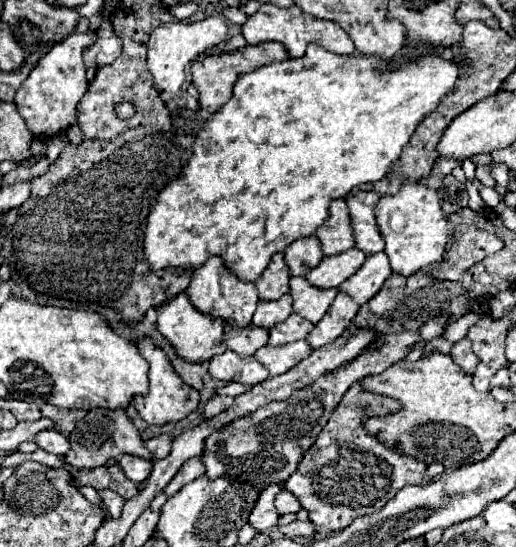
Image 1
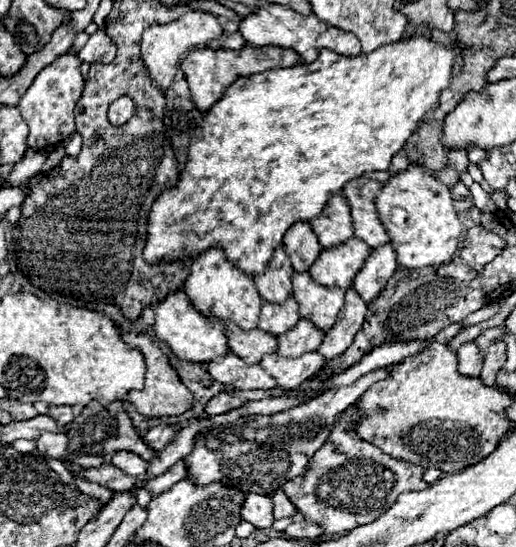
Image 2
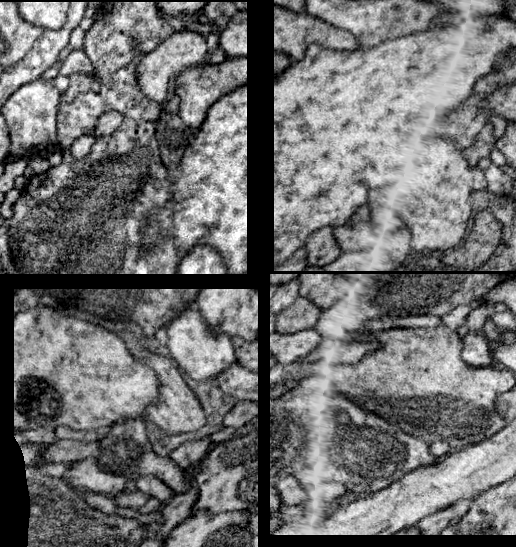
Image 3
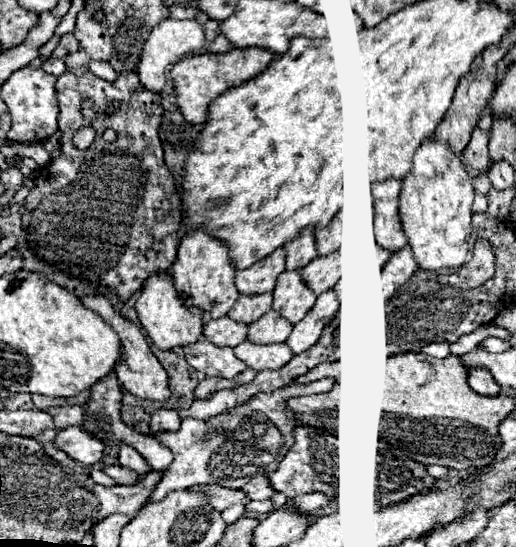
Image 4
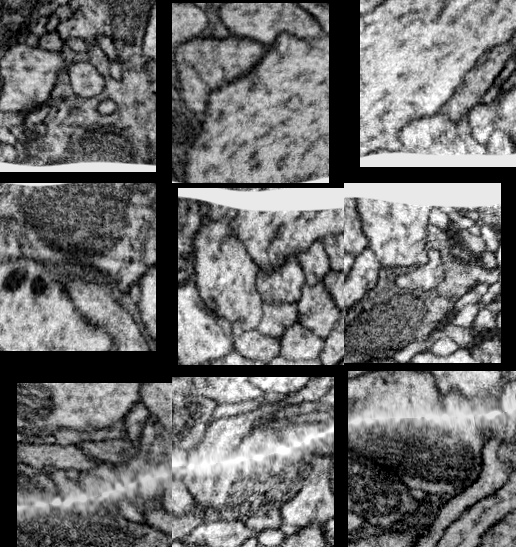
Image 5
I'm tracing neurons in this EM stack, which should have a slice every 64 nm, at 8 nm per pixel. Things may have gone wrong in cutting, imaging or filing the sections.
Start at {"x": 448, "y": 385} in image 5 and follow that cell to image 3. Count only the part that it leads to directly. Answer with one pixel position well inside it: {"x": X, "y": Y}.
{"x": 514, "y": 349}

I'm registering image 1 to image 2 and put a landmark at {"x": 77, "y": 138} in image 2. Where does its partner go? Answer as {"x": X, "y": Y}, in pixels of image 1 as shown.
{"x": 80, "y": 132}

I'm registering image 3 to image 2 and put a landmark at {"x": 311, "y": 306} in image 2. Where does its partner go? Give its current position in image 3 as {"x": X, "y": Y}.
{"x": 311, "y": 289}

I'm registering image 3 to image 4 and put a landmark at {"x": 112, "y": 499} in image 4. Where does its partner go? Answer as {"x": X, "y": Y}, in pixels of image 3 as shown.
{"x": 135, "y": 530}

